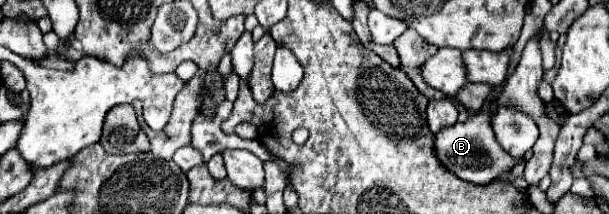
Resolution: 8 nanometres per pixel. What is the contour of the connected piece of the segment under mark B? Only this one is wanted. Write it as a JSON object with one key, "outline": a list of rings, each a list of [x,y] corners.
{"outline":[[[506,80],[498,86],[492,88],[492,94],[488,96],[488,102],[484,102],[484,106],[480,108],[478,114],[470,114],[468,120],[464,122],[456,122],[454,126],[448,126],[446,130],[440,130],[434,136],[434,146],[436,146],[436,156],[440,158],[442,166],[448,166],[448,170],[452,170],[452,174],[464,178],[472,178],[472,180],[464,180],[464,182],[472,182],[472,184],[492,184],[496,182],[504,172],[510,172],[516,164],[518,158],[512,158],[496,140],[492,126],[490,126],[490,116],[488,116],[488,106],[492,106],[500,94],[500,90],[504,90]]]}

